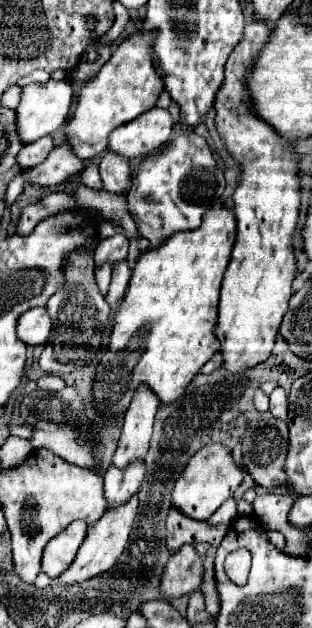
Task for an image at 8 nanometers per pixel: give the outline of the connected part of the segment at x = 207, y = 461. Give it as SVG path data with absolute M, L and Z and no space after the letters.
M206 445L180 471L172 489L170 505L176 507L180 513L186 513L188 517L206 521L228 497L234 495L234 491L242 483L242 477L244 473L236 467L232 453L224 445Z

